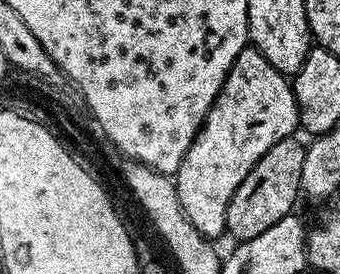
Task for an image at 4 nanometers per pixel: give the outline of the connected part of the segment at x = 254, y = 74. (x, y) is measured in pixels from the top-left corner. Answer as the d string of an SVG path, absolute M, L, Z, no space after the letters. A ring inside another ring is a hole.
M254 48L242 50L233 60L233 68L229 68L229 76L225 76L225 84L217 96L217 100L209 108L205 116L202 128L197 132L193 144L189 144L189 152L185 152L185 160L181 160L179 170L173 175L173 181L177 188L177 200L181 200L181 208L205 237L219 240L224 237L227 229L227 209L229 200L233 200L233 192L241 188L241 180L253 172L253 164L273 148L281 140L292 137L299 126L299 109L295 103L295 92L292 83L284 74L277 72L265 56Z

